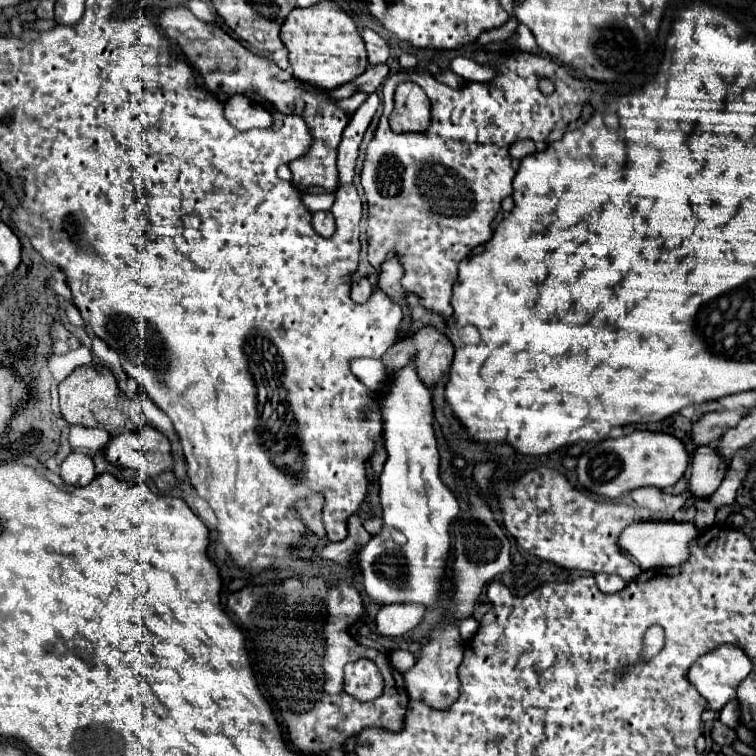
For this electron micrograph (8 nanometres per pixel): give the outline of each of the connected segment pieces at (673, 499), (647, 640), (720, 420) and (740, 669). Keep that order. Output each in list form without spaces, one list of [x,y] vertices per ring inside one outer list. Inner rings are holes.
[[[638,488],[638,490],[630,492],[630,496],[632,496],[632,500],[634,500],[638,506],[650,510],[654,516],[672,518],[672,516],[682,508],[684,500],[686,500],[690,494],[688,494],[688,490],[686,490],[684,494],[674,496],[674,494],[666,494],[666,492],[658,490],[658,488]]]
[[[659,625],[650,626],[646,630],[646,636],[644,636],[644,652],[642,652],[642,656],[648,660],[648,658],[656,656],[662,646],[664,646],[664,630]]]
[[[724,410],[724,412],[708,412],[692,426],[692,442],[696,446],[714,444],[722,438],[726,430],[736,426],[736,422],[746,414],[746,410]]]
[[[720,644],[714,650],[702,654],[688,670],[688,678],[694,684],[694,688],[710,702],[712,710],[722,710],[726,702],[730,702],[732,698],[736,698],[736,688],[738,684],[750,674],[750,660],[748,656],[738,650],[738,646],[734,644]]]

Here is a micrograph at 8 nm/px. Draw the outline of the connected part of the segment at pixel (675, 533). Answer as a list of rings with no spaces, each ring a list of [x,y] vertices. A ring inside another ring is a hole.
[[[638,522],[628,526],[620,536],[620,548],[634,556],[644,570],[682,566],[690,556],[690,542],[698,538],[698,528],[688,522]]]

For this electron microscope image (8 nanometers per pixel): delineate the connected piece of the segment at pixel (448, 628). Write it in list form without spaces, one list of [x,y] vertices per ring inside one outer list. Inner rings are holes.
[[[452,620],[442,622],[438,628],[432,630],[428,644],[422,648],[422,654],[414,668],[404,672],[406,692],[410,700],[422,700],[436,710],[450,708],[460,696],[460,680],[458,680],[458,666],[464,654],[464,640],[458,634],[458,628]],[[414,684],[414,686],[412,686]]]

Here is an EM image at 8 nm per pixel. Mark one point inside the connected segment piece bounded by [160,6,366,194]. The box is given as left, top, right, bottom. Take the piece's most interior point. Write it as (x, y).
(227, 67)

